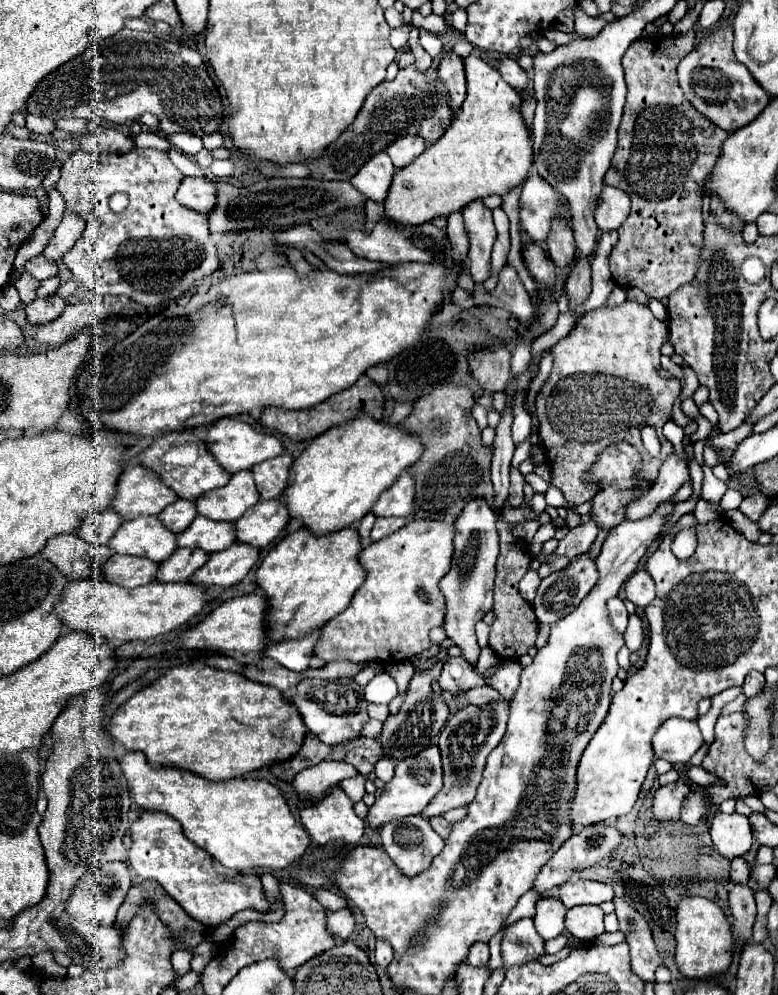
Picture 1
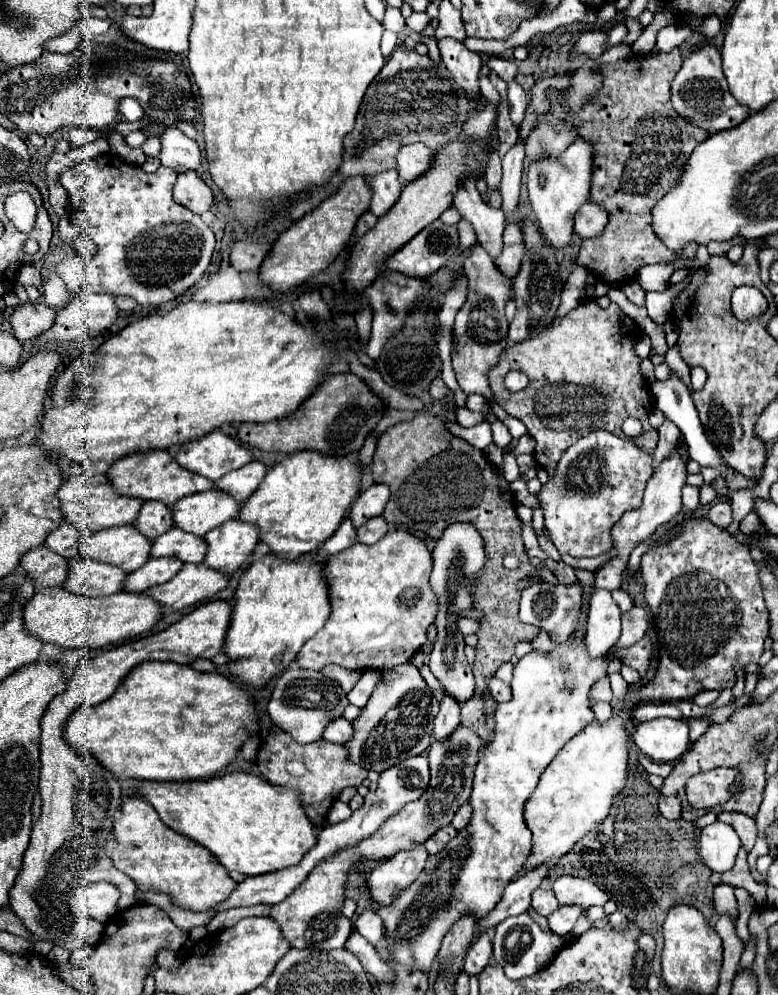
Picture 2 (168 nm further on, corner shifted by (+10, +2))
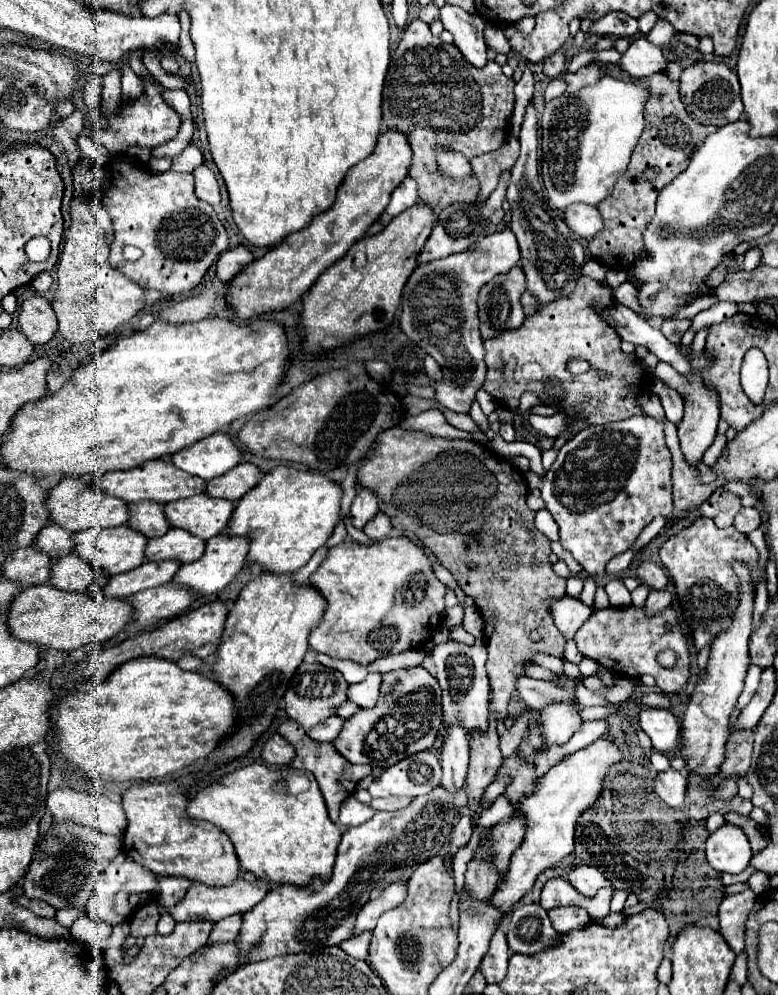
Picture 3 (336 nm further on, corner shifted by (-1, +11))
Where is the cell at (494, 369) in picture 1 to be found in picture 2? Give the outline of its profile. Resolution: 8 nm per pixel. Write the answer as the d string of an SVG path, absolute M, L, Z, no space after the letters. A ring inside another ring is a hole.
M475 242L467 256L463 258L463 272L469 280L469 296L467 302L461 306L455 318L455 344L451 350L451 360L453 360L453 370L457 374L459 388L469 396L469 394L481 394L487 398L491 410L503 420L503 424L509 428L513 440L519 440L525 434L525 424L513 416L509 416L505 410L493 400L493 392L489 386L489 370L497 366L501 352L507 346L507 326L509 322L505 320L505 304L511 296L511 280L507 280L499 268L493 264L493 258L485 254L483 246Z

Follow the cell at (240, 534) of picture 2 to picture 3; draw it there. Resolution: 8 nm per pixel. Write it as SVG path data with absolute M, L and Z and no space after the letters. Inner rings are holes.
M216 535L206 543L206 551L198 561L194 561L192 565L190 563L182 565L176 571L172 583L182 585L184 589L188 589L194 595L214 595L214 593L222 591L236 577L236 573L244 567L246 553L248 553L248 541L244 541L244 537Z

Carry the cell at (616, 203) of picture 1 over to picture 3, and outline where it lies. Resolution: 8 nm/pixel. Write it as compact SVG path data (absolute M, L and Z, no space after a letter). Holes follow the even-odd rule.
M586 203L568 205L568 209L564 211L564 223L568 225L570 231L584 239L592 239L604 225L598 209Z

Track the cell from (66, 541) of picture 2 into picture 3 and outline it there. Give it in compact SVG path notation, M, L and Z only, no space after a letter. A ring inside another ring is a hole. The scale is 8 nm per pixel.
M46 525L36 541L34 547L40 549L42 553L48 553L48 557L64 557L68 553L72 553L72 535L66 529L60 529L60 525Z

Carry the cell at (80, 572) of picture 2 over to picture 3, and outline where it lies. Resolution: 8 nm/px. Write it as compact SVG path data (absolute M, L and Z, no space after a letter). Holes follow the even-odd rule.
M74 553L62 559L52 559L50 583L60 591L72 591L72 593L80 591L82 593L92 581L100 581L100 585L104 585L108 579L110 579L108 575L96 573Z

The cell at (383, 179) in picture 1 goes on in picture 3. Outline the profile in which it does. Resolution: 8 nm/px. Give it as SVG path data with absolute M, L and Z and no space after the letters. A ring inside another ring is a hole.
M406 177L404 183L398 185L398 189L392 193L392 199L386 207L386 213L390 217L396 217L398 213L410 209L412 205L418 205L418 187L416 187L416 181L412 181L410 177Z

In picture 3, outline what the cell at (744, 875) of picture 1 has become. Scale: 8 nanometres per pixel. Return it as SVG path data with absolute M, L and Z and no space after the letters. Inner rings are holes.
M746 889L744 893L724 897L720 903L720 935L726 937L728 947L740 955L744 951L744 923L754 905L754 891Z

